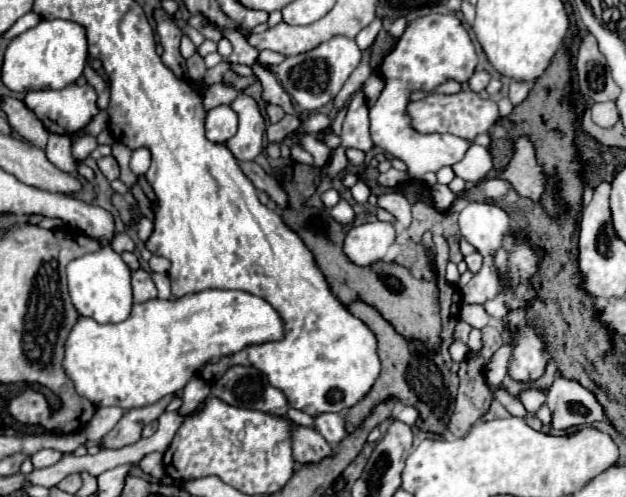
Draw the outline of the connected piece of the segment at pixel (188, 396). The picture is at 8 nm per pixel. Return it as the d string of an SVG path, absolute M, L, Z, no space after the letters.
M195 376L185 388L183 388L183 404L181 404L181 412L185 414L185 412L189 412L189 410L193 410L205 396L209 396L211 394L211 388L209 388L209 384L201 378L201 376Z

